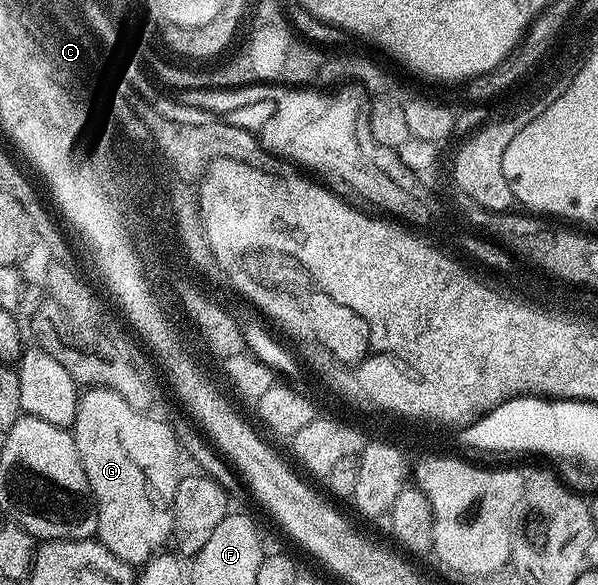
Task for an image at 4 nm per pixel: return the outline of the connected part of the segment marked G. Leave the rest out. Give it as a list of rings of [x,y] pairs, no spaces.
[[[87,387],[78,397],[78,409],[72,425],[72,435],[88,486],[94,493],[94,505],[98,511],[97,539],[102,541],[116,558],[141,566],[159,551],[162,543],[171,539],[174,530],[174,495],[180,473],[174,467],[172,453],[174,441],[162,423],[155,423],[139,412],[125,395],[111,388]]]

